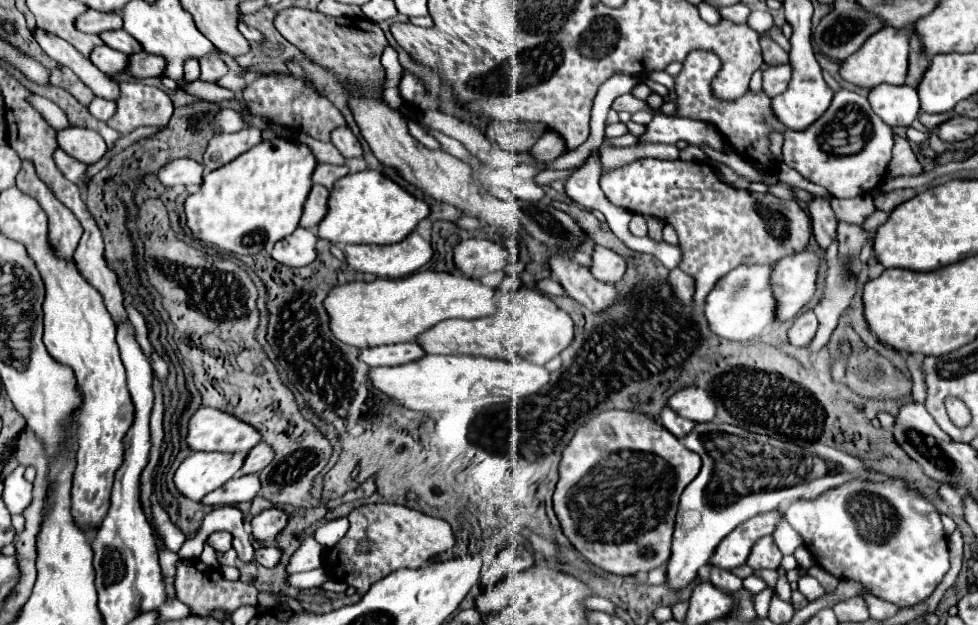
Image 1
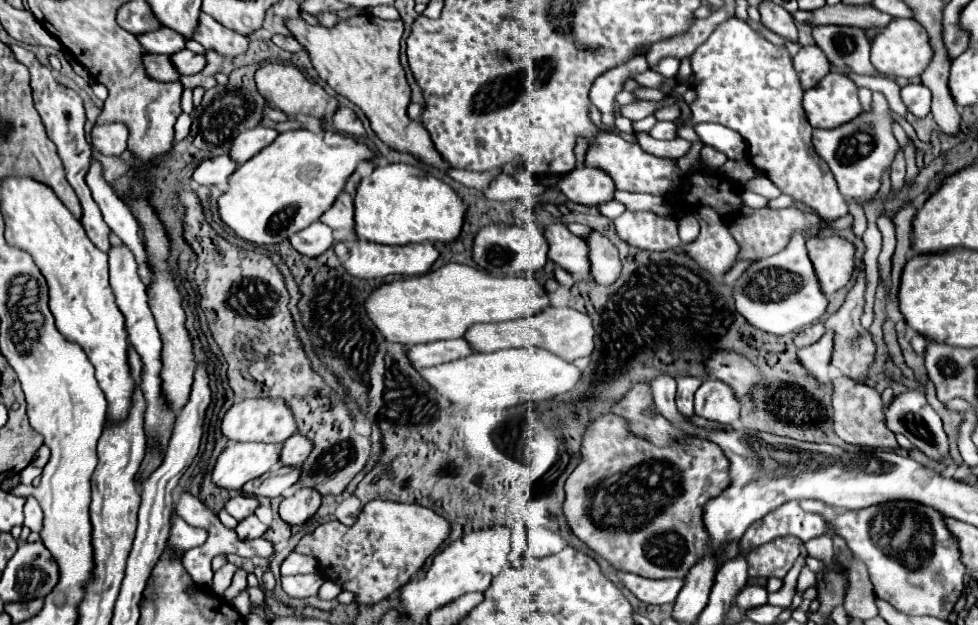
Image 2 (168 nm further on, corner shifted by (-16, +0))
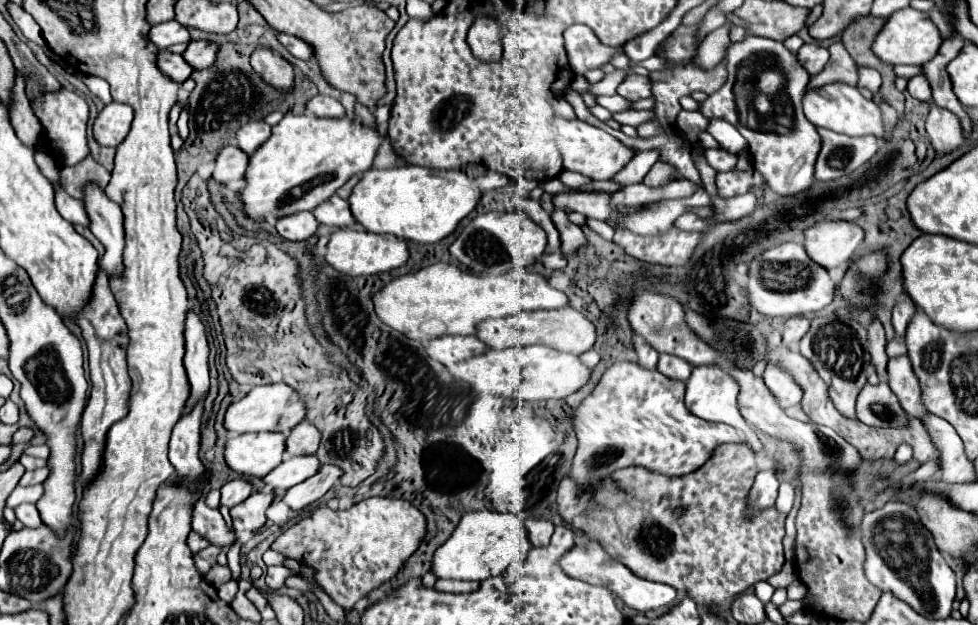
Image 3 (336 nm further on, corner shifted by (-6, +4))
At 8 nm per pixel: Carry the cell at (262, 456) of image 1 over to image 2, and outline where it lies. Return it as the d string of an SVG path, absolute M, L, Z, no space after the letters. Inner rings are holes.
M294 434L284 442L280 462L284 466L300 466L300 464L304 464L304 460L308 458L310 452L312 452L312 440L308 440L302 434Z

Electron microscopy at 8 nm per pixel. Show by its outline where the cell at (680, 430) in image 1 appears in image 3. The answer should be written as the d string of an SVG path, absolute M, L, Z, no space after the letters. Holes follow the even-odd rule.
M660 356L658 372L662 372L664 376L668 376L672 380L686 382L690 372L692 372L692 366L686 364L686 360L678 360L676 356Z

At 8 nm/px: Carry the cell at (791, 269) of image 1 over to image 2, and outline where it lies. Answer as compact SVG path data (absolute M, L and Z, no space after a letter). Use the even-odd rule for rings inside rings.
M812 236L806 240L810 260L824 294L832 294L848 284L854 272L856 246L840 236Z

